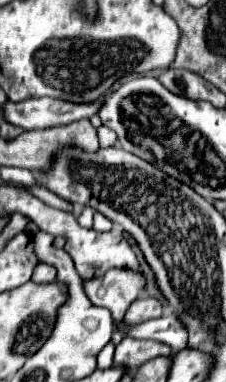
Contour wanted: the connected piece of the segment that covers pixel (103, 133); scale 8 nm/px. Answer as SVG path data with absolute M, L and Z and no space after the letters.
M99 126L97 136L99 136L99 146L101 148L111 148L111 146L117 144L117 134L107 126Z

